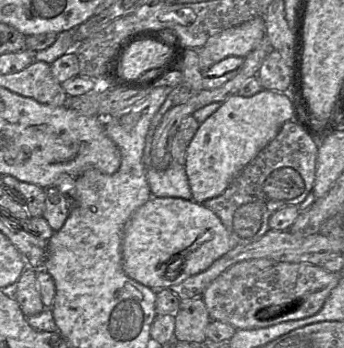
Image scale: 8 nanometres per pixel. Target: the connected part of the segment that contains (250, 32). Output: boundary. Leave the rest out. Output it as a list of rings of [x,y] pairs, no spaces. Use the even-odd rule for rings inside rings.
[[[257,16],[210,37],[197,50],[202,70],[207,70],[228,56],[245,58],[265,37],[265,17]]]

